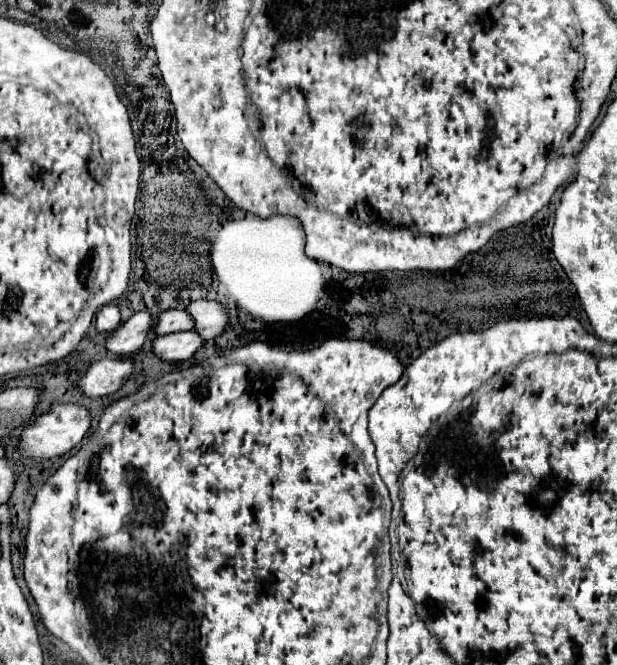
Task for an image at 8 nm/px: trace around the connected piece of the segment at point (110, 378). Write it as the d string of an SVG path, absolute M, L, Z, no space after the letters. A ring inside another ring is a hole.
M102 359L90 365L86 375L78 381L78 389L84 397L104 397L112 395L128 381L134 369L132 361L120 359Z

